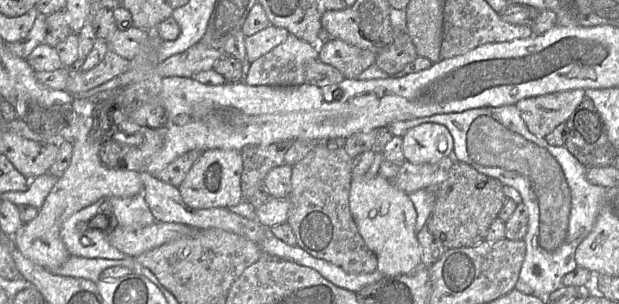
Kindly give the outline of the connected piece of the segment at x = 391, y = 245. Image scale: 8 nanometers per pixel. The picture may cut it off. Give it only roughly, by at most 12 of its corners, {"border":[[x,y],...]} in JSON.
{"border":[[351,180],[349,207],[385,277],[422,264],[408,194]]}

